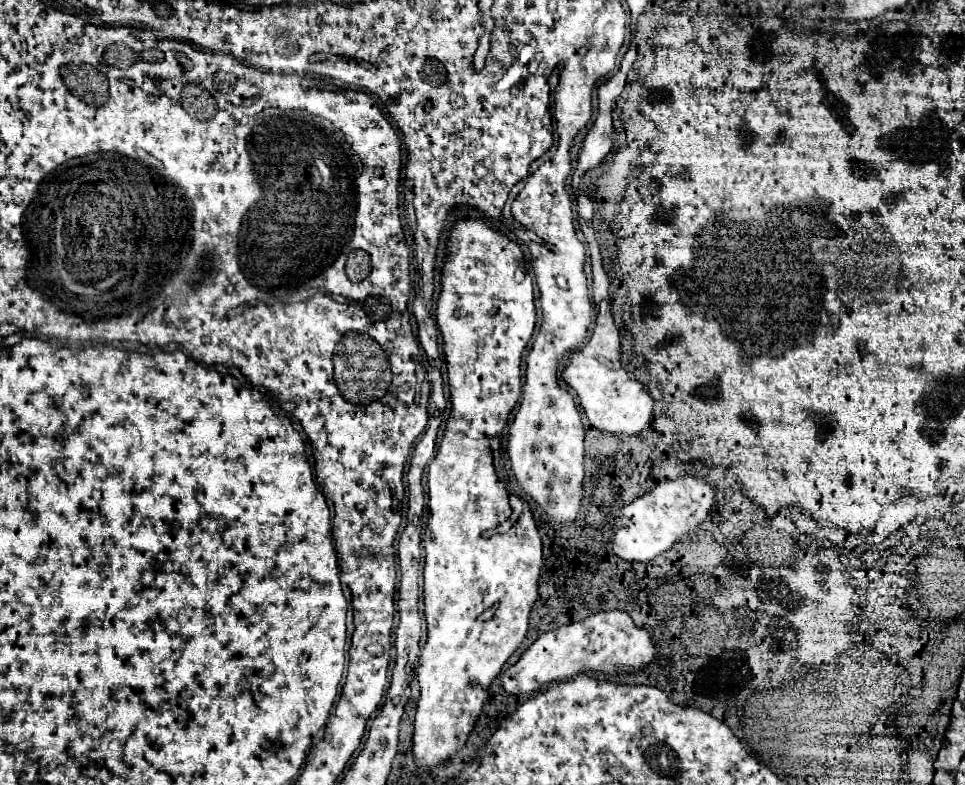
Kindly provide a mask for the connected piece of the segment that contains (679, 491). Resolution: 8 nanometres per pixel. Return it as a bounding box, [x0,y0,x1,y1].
[608,476,714,562]

